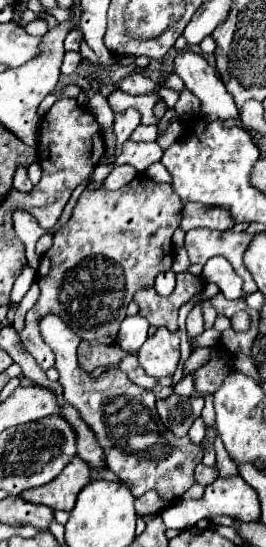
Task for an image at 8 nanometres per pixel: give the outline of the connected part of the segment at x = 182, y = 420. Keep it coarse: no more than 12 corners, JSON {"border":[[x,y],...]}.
{"border":[[172,394],[156,400],[162,422],[186,436],[204,398]]}

